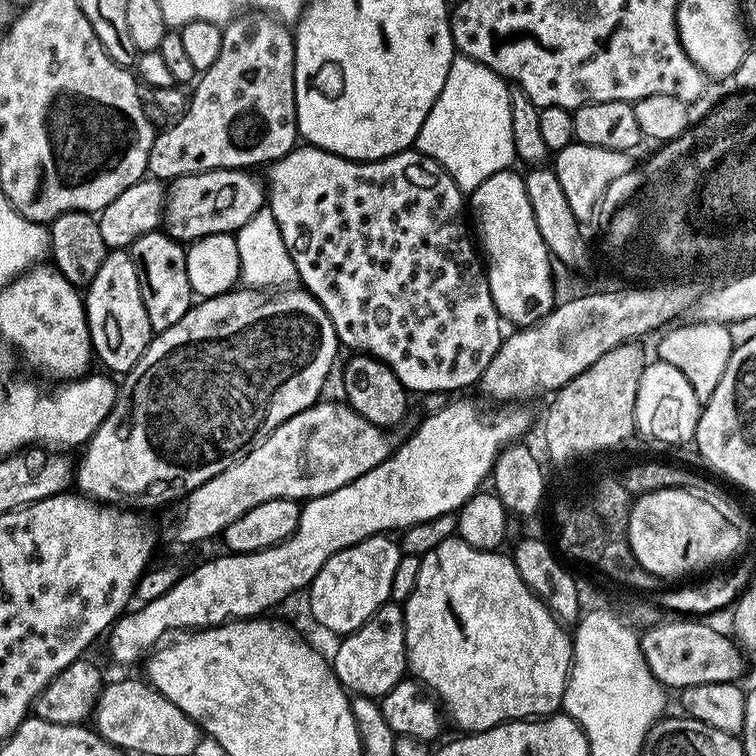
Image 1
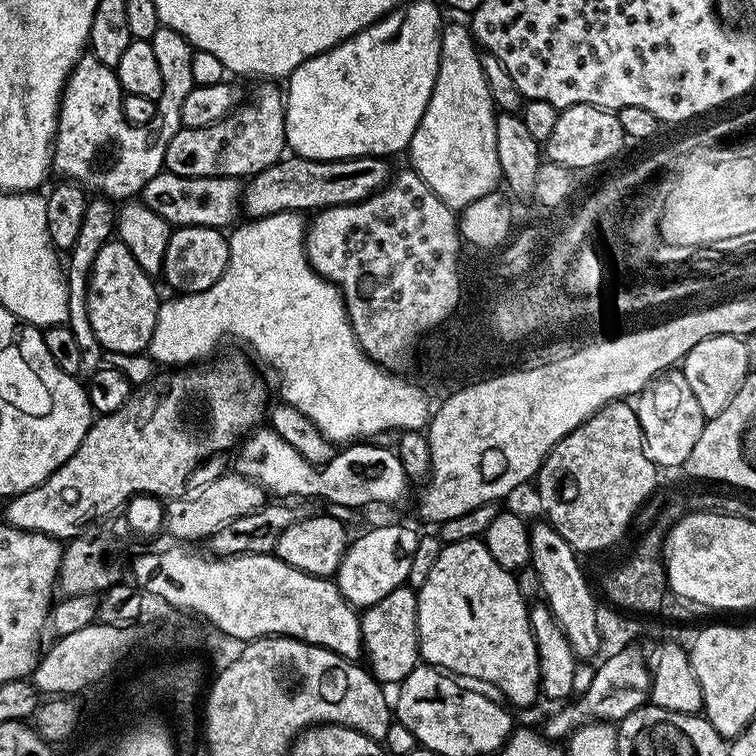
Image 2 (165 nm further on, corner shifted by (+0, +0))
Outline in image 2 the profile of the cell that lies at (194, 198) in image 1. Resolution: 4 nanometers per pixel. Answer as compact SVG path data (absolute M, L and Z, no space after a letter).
M292 154L262 170L243 185L242 208L245 213L249 212L249 217L259 218L279 212L308 214L321 208L353 204L367 196L373 196L388 183L388 164L389 161L382 156L355 156L349 160L308 160L304 156Z

